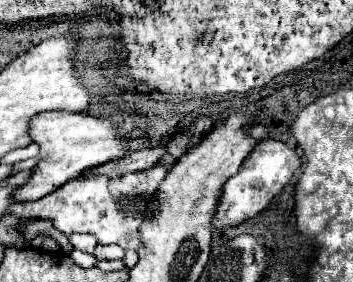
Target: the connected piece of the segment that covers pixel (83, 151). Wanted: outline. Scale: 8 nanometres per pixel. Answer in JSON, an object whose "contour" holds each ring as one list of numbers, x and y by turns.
{"contour":[[41,112,33,116,29,126,29,136,33,142,39,144,41,162,33,168,33,176,29,178,29,184,17,192,17,200,39,200,41,196,51,194,53,190,61,188,65,182,81,176,85,170,91,170,95,166,119,160,129,154,127,142,117,134,115,126,107,118,81,114,81,112]]}

